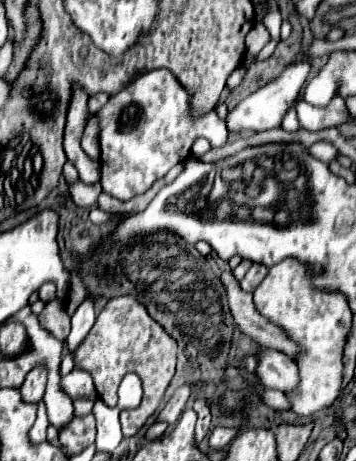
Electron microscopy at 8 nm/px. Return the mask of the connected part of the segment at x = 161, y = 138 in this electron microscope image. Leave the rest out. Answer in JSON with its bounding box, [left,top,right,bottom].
[98,69,228,201]

